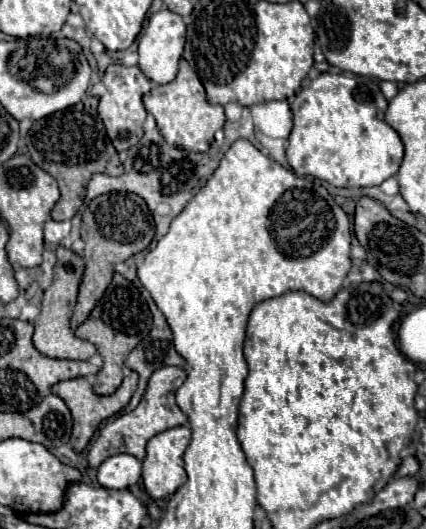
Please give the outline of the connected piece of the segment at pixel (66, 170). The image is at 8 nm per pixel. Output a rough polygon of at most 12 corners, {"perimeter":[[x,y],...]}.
{"perimeter":[[97,97],[35,121],[31,159],[59,183],[53,221],[85,201],[93,173],[123,173]]}

